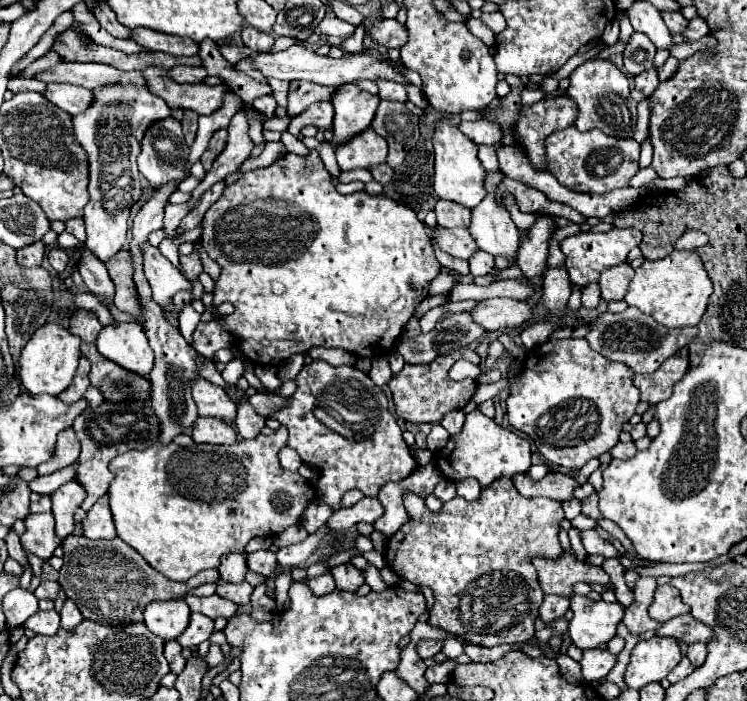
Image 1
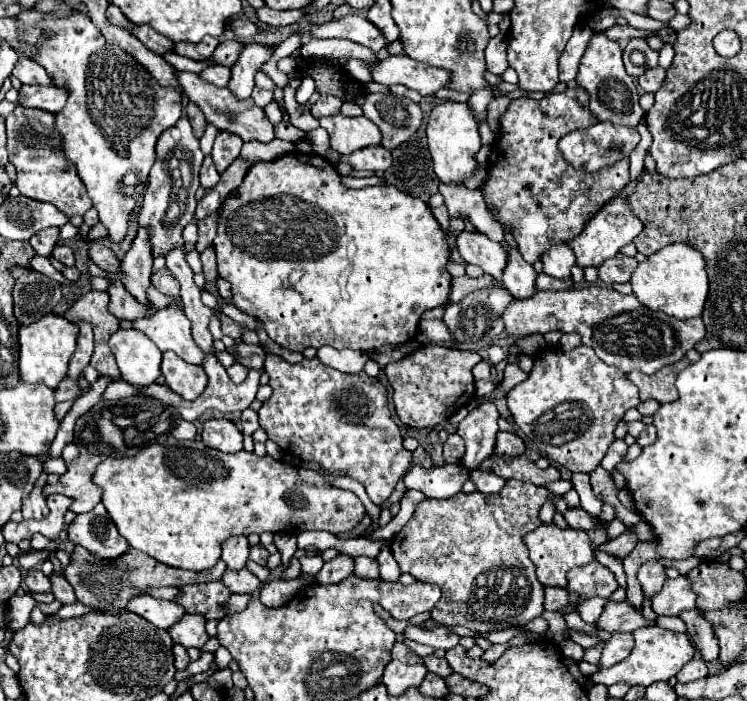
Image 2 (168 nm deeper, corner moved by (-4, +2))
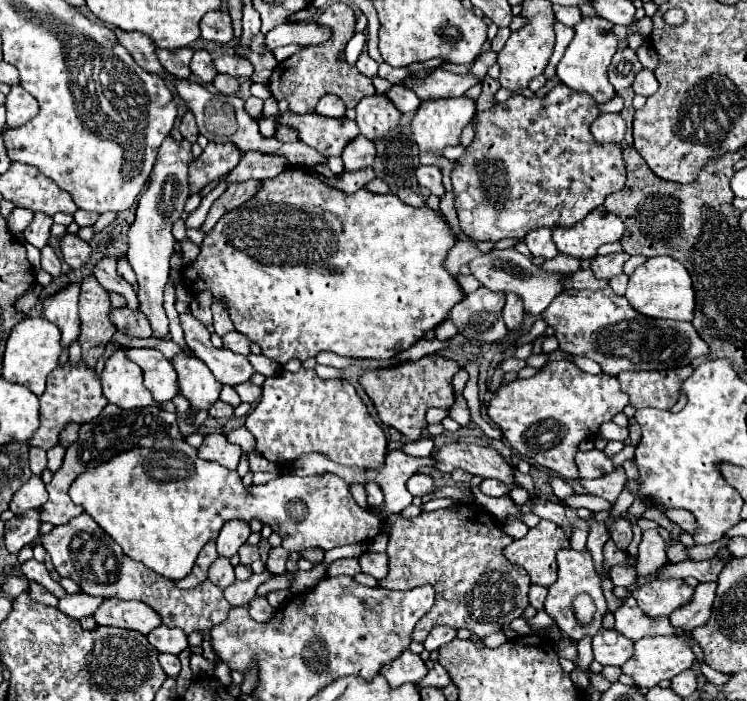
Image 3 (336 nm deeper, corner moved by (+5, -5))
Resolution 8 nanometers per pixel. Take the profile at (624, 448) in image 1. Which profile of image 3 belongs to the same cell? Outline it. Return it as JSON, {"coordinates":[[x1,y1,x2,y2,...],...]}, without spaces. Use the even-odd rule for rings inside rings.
{"coordinates":[[628,445,624,447,620,453,608,457,604,451,592,449,592,451,584,451,578,453,578,469,580,469,580,477,582,479,596,479,596,477,604,477,608,473,612,473,618,465,622,465,626,459,634,457,634,447]]}

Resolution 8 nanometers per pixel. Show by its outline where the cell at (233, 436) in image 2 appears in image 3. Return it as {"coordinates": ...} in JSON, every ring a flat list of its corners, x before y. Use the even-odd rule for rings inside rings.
{"coordinates":[[210,433,204,437,202,447,198,449,198,457,206,459,206,461,216,461,224,467,236,469,238,461,240,461,242,449,238,445,232,445,226,435,222,433]]}

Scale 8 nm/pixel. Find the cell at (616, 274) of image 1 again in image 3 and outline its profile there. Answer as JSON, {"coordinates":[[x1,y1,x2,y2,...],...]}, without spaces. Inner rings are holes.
{"coordinates":[[626,253,618,255,606,255,606,257,596,257,592,261,592,273,596,279,612,279,622,273,622,265,628,261]]}

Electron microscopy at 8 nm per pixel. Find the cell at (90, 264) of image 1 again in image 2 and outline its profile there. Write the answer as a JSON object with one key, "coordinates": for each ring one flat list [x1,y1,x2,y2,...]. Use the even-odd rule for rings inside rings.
{"coordinates":[[111,282,109,286,109,296,111,296,111,302,109,302,109,312,113,316,117,316,119,320,139,320,139,318,145,318,149,316,149,310,143,308,143,304,139,304,125,288,121,282]]}

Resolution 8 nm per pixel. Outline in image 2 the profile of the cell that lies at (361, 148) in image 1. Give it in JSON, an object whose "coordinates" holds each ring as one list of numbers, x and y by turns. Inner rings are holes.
{"coordinates":[[343,114,319,118,321,128,327,130,331,148,343,156,349,156,355,150,361,150,371,144,381,142,379,128,365,116,349,118]]}

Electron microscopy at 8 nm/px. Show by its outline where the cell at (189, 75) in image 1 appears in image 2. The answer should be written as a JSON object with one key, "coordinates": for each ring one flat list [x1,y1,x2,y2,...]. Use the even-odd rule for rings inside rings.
{"coordinates":[[209,66,209,68,203,70,199,76,201,76,203,80,215,84,215,86,227,86,229,80,231,80,231,78,229,78,229,76,231,76,231,68,227,68,227,66]]}

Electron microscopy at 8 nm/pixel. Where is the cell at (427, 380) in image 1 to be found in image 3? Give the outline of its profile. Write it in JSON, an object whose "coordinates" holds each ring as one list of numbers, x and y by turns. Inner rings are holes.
{"coordinates":[[424,355,418,361,406,361,394,367,384,367,376,371,366,371,360,377,362,387,376,405,378,417,384,425,398,429,410,441,418,441,422,429,426,427,426,411,430,407,450,409,454,403,452,377,460,371,460,365,454,359,442,355]]}

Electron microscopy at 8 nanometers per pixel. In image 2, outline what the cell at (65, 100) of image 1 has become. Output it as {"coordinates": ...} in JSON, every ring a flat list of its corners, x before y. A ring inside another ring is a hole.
{"coordinates":[[21,86,19,104,25,108,39,108,57,114,67,102,67,90,53,86]]}

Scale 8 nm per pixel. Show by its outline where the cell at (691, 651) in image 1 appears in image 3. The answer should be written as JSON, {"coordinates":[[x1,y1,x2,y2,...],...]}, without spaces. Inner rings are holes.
{"coordinates":[[700,583,696,587,694,599,674,611,674,615,670,615,670,623,674,629,682,629,686,633,690,633,696,627,706,625,706,621,710,619,710,611,712,611,712,601,714,601,714,591,716,591,716,583]]}

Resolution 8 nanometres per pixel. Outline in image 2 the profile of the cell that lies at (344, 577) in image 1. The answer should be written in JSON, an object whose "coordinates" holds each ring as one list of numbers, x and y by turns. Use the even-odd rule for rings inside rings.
{"coordinates":[[369,556,355,558,355,574,359,578,379,578,379,564]]}

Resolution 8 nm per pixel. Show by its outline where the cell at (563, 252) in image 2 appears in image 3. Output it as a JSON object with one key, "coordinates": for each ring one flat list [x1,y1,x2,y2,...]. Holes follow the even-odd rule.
{"coordinates":[[542,229,542,231,534,231,530,235,526,235,524,243,528,245,530,253,536,257,536,259,554,259,558,255,558,249,554,247,554,241,552,241,552,231,550,229]]}

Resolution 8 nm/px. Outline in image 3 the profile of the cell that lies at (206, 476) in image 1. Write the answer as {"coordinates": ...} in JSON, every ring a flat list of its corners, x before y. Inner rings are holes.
{"coordinates":[[174,441,156,443,150,449,140,447,116,455,108,463,98,465,94,471,78,475,68,495,76,505,82,505,84,511,92,515,92,519,122,547,122,551,126,551,128,557,144,563,148,569,160,573,166,579,184,579,192,571,202,547,208,541,214,541,224,523,232,519,246,523,258,519,262,525,270,525,272,531,282,539,288,537,288,540,283,540,282,546,290,547,290,550,287,549,289,552,302,551,308,547,322,547,324,551,328,551,340,545,368,543,382,529,382,521,370,515,368,509,360,509,348,491,348,483,344,483,344,479,338,479,336,475,280,475,264,485,244,487,236,471,214,461,202,461,196,455,194,447]]}

